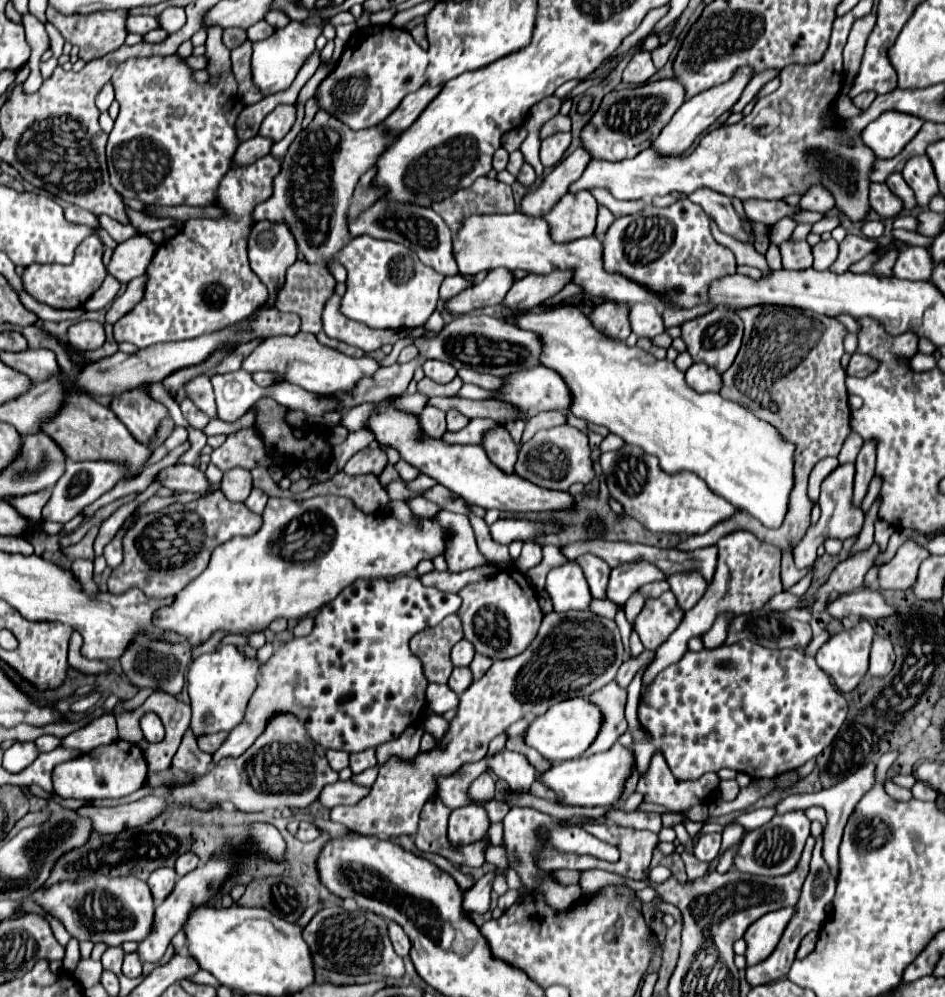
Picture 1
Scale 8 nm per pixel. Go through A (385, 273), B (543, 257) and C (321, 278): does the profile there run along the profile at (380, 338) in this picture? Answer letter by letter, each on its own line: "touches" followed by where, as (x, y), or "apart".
A: touches (363, 322)
B: apart
C: touches (322, 311)

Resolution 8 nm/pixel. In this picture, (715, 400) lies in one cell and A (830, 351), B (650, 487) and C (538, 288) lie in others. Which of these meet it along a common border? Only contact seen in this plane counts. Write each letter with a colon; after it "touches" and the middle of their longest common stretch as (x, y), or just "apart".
A: touches (792, 461)
B: touches (682, 470)
C: touches (525, 309)

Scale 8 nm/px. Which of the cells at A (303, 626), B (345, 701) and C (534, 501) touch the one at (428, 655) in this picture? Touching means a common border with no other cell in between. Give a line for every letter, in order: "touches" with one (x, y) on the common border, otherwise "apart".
A: apart
B: touches (416, 654)
C: apart

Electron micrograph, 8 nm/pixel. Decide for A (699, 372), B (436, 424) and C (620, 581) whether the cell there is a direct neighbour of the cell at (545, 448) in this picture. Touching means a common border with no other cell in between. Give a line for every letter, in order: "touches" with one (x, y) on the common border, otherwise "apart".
A: apart
B: apart
C: apart

